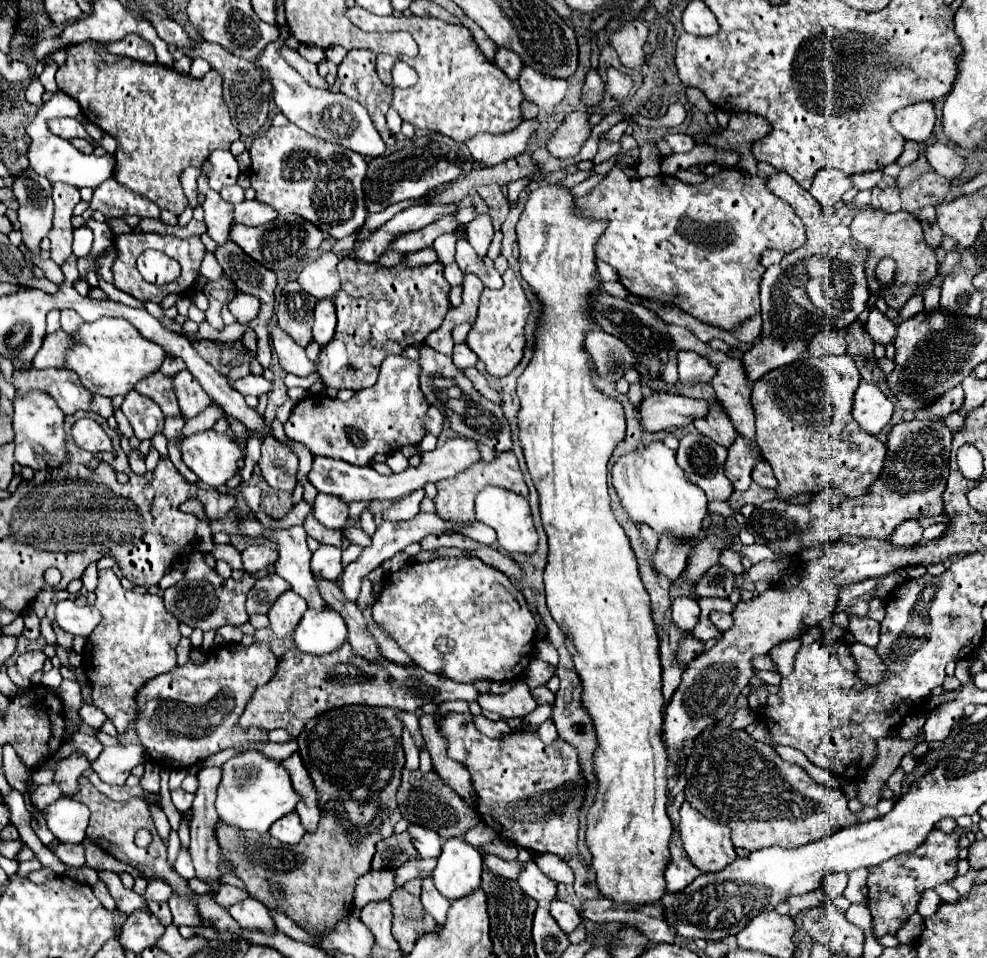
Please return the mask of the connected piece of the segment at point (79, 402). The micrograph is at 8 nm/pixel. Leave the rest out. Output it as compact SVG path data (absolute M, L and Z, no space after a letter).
M31 368L27 372L15 372L13 386L19 394L25 394L27 390L45 390L51 396L55 396L59 408L65 414L75 414L77 410L87 410L101 414L103 418L113 416L113 404L111 398L99 396L89 392L77 374L73 374L67 368L45 368L37 370Z

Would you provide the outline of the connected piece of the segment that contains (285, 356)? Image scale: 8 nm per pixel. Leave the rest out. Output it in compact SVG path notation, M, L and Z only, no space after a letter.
M273 326L269 334L273 338L273 348L279 356L279 364L285 372L295 374L295 376L309 376L317 372L317 364L307 358L305 348L299 346L289 334L281 332L279 326Z

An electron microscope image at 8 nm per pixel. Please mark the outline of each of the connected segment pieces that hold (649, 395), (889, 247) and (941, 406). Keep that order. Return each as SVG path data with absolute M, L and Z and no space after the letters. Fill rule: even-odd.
M645 388L639 404L641 426L645 432L663 432L669 426L689 426L693 416L705 414L705 400L675 396L669 392L655 392Z
M861 208L857 210L851 226L851 236L865 244L867 250L869 250L869 258L865 262L865 272L867 272L867 282L869 282L869 288L871 292L881 292L881 296L887 300L887 304L891 308L897 308L901 310L903 304L913 296L913 292L917 290L919 284L923 282L929 282L937 276L937 260L935 260L935 254L933 254L933 248L925 242L923 238L923 228L921 228L921 222L911 214L911 212L885 212L885 210L877 210L877 208ZM881 258L893 258L897 262L897 272L895 272L895 280L891 286L881 286L879 280L877 280L877 274L875 274L875 266Z
M961 386L953 388L953 392L945 392L945 396L941 396L941 400L937 400L937 404L933 404L933 408L929 408L929 412L933 412L933 416L945 416L953 410L959 410L963 404L963 390Z

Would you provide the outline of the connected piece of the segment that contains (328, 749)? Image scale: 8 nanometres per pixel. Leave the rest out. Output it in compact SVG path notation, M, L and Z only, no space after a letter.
M343 706L343 708L333 708L329 712L323 712L319 716L315 716L313 720L309 720L305 724L305 728L301 730L301 734L297 736L297 744L299 744L299 756L317 788L317 800L319 800L319 810L321 810L321 820L319 820L319 826L315 832L309 832L303 836L303 840L299 844L283 844L279 842L277 838L273 838L271 834L257 834L257 832L239 832L237 828L229 828L227 824L219 824L217 826L217 838L219 838L219 844L221 844L221 854L223 856L229 856L229 860L233 860L233 864L237 864L237 868L241 868L239 872L239 878L247 884L247 890L253 898L261 900L263 904L267 904L269 908L275 908L275 910L281 910L277 908L277 904L273 904L273 898L269 896L269 884L265 884L265 880L277 880L279 884L283 884L285 888L285 902L291 906L291 912L289 912L289 918L295 920L297 924L301 926L311 926L311 930L321 930L325 926L333 926L337 920L345 918L351 914L353 910L353 888L355 888L355 882L359 876L367 874L371 870L371 860L375 856L375 844L387 836L393 834L393 826L395 822L401 818L401 814L397 812L397 802L395 802L395 792L397 792L397 784L401 782L401 768L405 764L405 758L403 758L403 748L401 748L401 730L403 730L403 724L401 720L397 720L397 710L393 708L373 708L373 706Z

